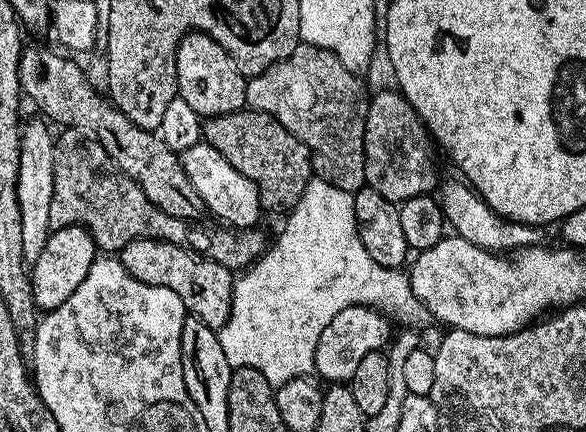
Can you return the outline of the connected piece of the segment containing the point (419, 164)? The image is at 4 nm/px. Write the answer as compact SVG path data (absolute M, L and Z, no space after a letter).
M381 90L370 97L365 125L365 184L368 189L398 204L411 200L411 196L433 194L439 186L433 150L435 143L429 131L400 90Z

